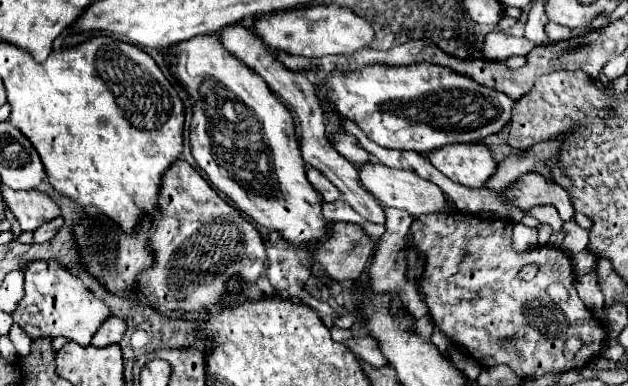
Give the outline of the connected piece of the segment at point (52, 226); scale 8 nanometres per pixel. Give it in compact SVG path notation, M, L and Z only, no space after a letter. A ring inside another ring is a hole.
M56 217L56 219L48 221L48 223L42 223L34 231L34 243L46 243L46 241L50 241L56 235L56 231L60 229L60 225L62 225L62 217Z

